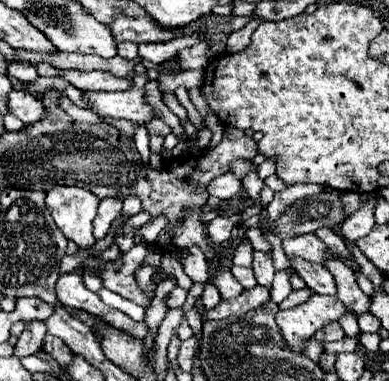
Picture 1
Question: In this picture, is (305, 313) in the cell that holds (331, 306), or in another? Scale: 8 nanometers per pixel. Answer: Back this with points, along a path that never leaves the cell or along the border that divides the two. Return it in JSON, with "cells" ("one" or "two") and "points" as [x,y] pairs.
{"cells":"one","points":[[320,312]]}

